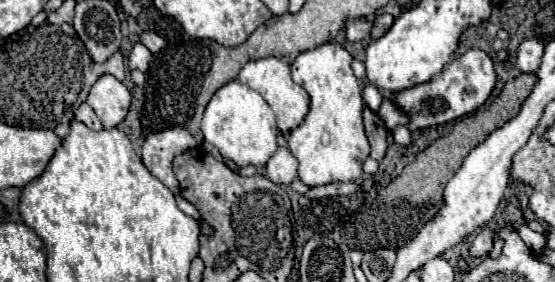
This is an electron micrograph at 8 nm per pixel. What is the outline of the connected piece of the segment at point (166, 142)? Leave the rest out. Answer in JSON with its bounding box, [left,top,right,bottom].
[141,127,199,197]

